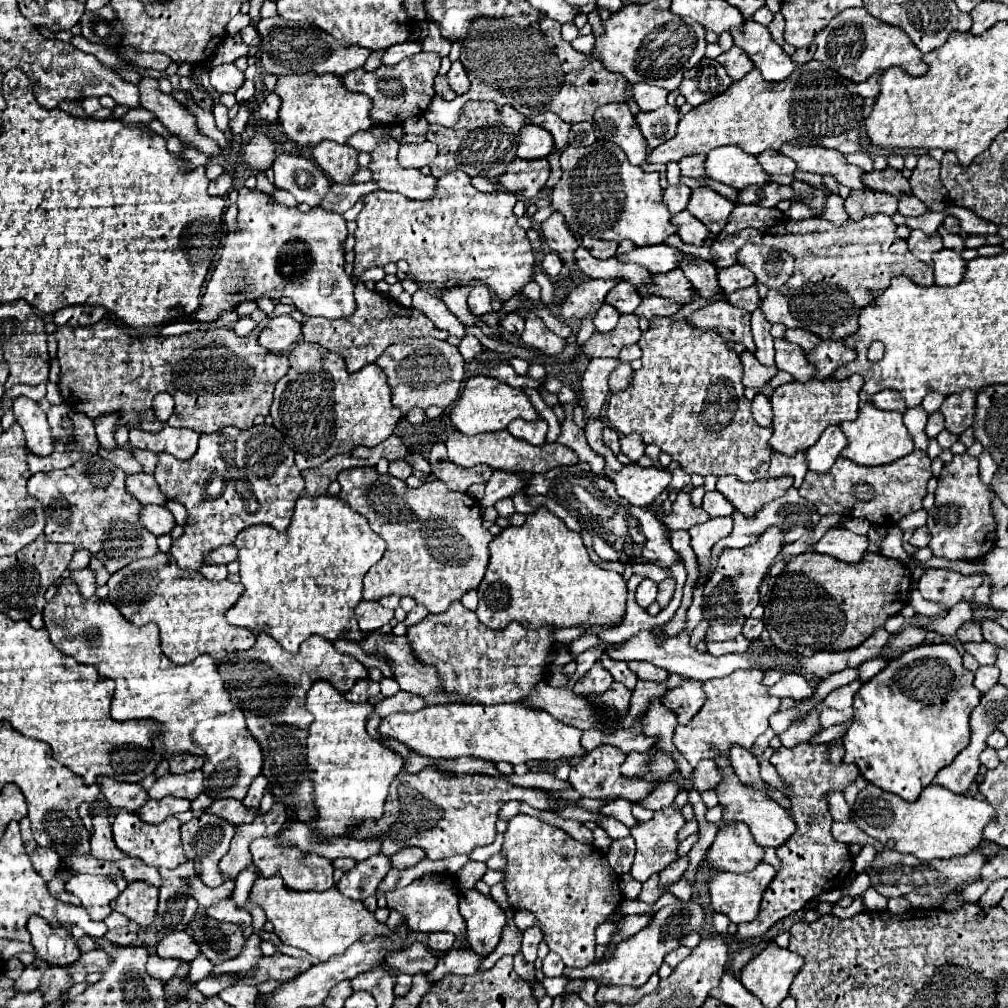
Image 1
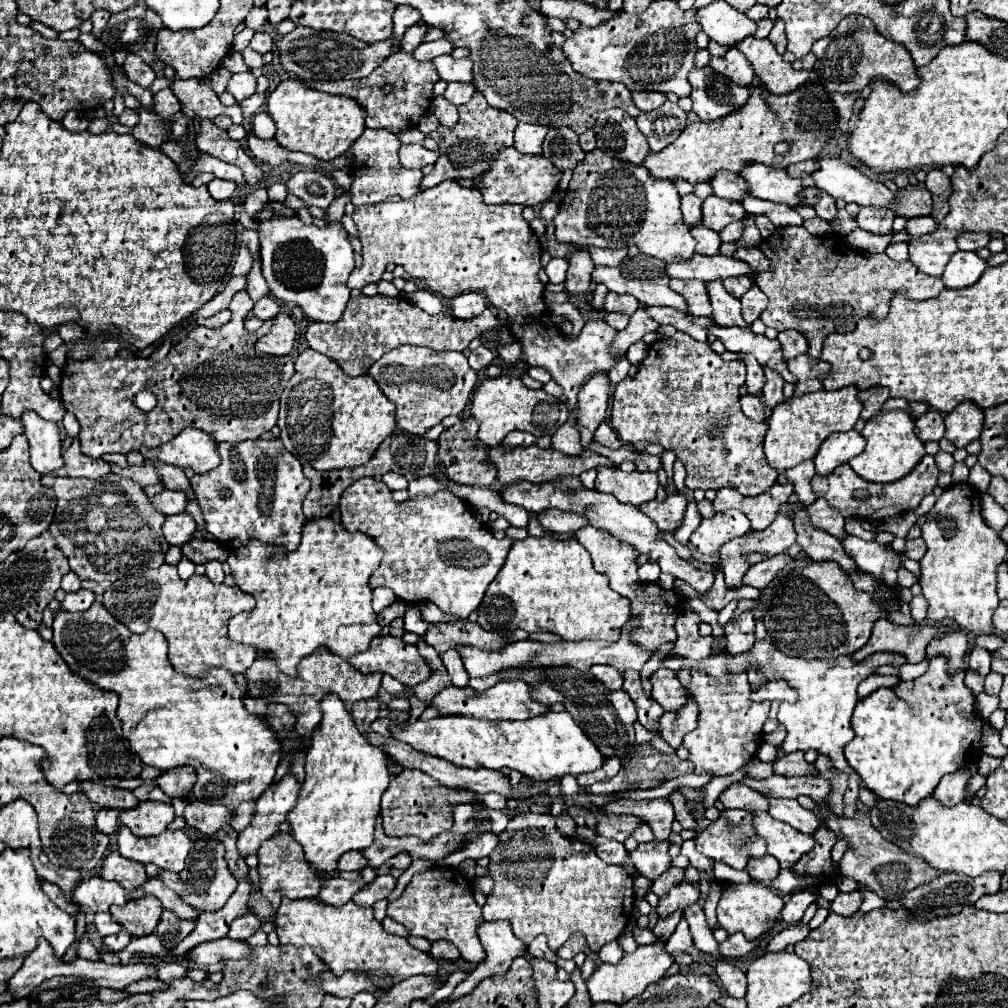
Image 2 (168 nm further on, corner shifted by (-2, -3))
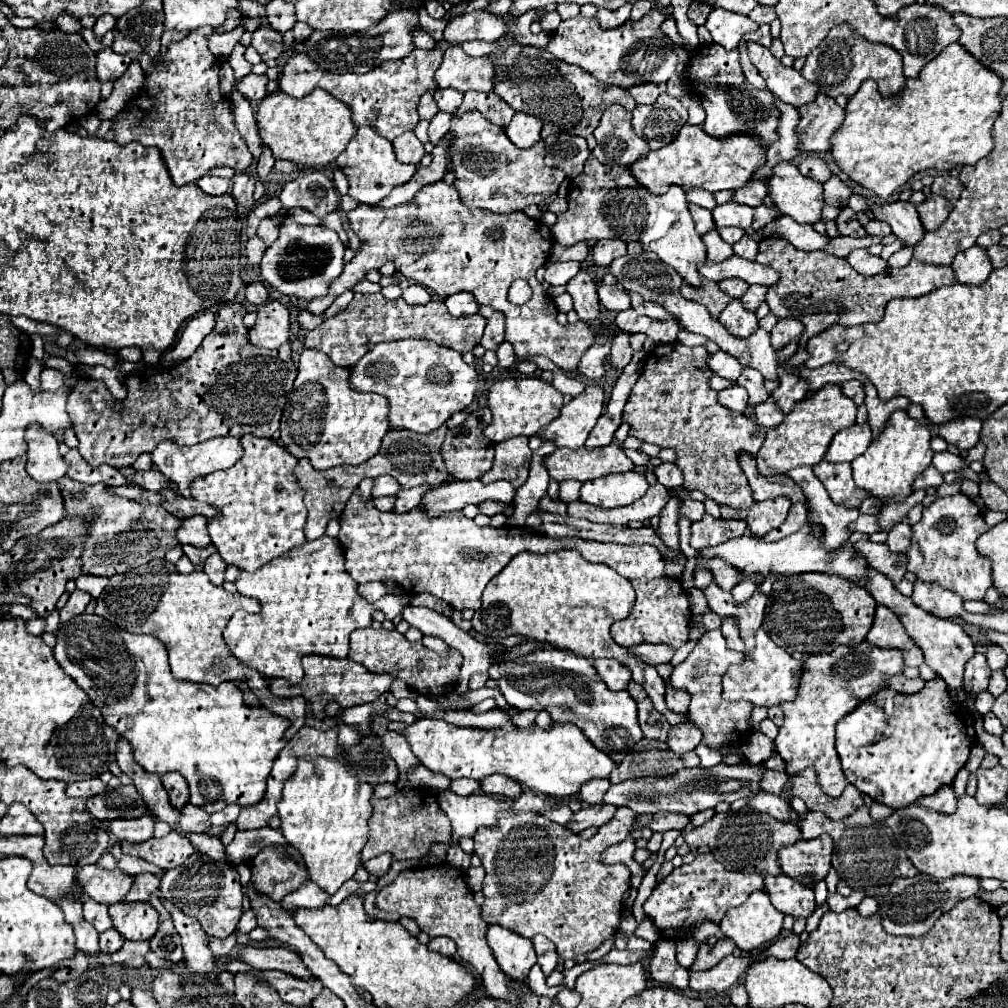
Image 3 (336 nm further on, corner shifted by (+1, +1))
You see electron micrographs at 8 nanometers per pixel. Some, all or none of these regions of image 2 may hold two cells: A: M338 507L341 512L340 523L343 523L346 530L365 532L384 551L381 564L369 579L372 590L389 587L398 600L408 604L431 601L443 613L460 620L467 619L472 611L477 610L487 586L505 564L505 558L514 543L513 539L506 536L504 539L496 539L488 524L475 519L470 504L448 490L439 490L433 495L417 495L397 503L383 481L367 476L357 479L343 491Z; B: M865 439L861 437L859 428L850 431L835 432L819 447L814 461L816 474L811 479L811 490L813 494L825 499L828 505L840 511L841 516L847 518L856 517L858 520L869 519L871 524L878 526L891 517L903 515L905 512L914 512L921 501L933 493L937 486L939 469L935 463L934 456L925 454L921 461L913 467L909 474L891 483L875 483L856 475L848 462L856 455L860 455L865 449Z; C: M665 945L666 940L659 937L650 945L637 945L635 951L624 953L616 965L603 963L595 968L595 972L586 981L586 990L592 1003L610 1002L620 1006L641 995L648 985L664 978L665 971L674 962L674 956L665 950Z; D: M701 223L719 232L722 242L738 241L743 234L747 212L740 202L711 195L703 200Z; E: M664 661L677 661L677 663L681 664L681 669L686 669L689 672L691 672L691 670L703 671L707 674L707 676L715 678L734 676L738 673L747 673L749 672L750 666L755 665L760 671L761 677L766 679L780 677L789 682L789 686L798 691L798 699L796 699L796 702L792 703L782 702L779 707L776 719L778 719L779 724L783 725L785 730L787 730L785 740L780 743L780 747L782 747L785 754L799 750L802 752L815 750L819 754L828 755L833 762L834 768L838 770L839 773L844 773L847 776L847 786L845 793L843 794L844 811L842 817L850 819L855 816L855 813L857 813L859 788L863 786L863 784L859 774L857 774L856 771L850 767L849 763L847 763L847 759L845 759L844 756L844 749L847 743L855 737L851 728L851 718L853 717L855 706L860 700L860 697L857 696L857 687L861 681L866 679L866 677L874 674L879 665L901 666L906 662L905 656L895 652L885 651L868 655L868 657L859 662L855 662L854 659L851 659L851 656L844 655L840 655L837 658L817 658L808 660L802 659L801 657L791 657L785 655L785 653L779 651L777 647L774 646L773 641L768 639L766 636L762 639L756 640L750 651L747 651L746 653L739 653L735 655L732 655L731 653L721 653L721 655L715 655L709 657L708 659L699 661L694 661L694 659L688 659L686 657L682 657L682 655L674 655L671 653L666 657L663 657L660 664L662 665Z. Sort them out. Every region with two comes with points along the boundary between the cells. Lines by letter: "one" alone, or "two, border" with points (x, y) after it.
A: one
B: two, border (847, 463), (840, 464), (827, 474), (816, 474)
C: one
D: two, border (745, 218), (729, 222), (719, 232)
E: one

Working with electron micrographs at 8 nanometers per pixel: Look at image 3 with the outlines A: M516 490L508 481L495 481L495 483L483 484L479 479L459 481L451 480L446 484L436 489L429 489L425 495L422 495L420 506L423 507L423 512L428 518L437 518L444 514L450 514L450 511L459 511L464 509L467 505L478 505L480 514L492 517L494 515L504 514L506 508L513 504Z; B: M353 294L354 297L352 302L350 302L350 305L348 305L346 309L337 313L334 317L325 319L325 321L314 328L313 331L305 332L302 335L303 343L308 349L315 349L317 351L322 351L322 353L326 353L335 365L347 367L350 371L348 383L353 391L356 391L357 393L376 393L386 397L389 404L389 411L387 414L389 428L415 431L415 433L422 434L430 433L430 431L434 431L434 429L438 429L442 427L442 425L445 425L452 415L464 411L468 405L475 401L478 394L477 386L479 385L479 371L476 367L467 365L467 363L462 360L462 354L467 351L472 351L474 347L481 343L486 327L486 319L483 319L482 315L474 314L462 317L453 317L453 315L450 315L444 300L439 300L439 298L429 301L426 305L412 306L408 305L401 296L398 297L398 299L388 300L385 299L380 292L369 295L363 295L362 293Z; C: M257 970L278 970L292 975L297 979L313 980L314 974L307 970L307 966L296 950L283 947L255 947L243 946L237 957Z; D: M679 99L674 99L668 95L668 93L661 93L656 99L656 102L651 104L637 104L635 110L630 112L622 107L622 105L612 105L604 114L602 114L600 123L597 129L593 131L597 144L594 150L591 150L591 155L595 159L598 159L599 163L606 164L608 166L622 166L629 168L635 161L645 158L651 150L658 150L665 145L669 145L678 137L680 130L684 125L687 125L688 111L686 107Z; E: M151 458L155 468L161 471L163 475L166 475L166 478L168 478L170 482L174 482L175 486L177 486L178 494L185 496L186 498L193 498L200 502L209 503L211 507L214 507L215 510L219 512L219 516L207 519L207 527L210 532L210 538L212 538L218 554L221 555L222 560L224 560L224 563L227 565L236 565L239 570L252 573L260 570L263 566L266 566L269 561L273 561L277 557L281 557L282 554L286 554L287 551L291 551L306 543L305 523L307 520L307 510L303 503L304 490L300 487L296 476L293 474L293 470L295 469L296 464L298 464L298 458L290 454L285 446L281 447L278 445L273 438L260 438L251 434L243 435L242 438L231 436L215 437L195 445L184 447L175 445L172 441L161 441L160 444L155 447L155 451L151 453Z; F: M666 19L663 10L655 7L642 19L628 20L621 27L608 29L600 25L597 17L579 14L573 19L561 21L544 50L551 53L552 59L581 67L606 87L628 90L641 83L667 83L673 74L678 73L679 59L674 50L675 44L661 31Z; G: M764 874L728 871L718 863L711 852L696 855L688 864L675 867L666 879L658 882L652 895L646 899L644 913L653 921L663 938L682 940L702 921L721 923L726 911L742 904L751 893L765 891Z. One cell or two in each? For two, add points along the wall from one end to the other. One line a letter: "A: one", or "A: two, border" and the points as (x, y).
A: two, border (478, 505), (482, 501), (489, 499), (505, 502), (509, 505)
B: two, border (462, 353), (447, 346), (442, 346), (433, 340), (408, 337), (378, 342), (349, 369)
C: one
D: two, border (632, 112), (631, 127), (650, 150)
E: two, border (241, 438), (241, 456), (232, 466), (196, 478), (190, 484), (193, 497)
F: one
G: one

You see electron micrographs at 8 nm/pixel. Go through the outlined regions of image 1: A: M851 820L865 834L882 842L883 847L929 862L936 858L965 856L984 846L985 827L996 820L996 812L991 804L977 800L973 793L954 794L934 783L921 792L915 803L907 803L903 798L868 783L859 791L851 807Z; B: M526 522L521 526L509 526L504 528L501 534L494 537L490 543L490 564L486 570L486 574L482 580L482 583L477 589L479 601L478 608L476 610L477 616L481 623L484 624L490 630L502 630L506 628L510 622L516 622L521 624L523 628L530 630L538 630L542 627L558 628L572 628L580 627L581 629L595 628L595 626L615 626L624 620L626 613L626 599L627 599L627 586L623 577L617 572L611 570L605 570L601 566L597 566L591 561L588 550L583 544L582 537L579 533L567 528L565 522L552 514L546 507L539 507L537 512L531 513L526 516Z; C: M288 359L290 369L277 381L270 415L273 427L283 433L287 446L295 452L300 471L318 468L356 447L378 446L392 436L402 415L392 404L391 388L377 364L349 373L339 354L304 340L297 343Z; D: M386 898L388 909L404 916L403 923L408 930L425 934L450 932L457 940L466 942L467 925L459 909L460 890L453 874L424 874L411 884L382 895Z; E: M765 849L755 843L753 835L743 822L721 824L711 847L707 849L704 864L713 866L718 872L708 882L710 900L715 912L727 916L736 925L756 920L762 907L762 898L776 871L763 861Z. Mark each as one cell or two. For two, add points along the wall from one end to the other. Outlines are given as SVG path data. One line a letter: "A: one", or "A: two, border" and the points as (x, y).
A: one
B: one
C: one
D: one
E: two, border (762, 862), (749, 871), (718, 871)

